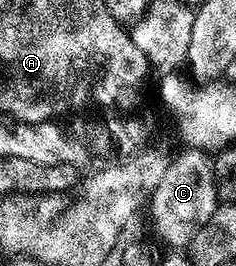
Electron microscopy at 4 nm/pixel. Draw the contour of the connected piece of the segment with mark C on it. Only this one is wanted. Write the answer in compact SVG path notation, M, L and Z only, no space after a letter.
M185 149L175 155L166 172L148 194L147 210L154 233L171 247L186 248L199 223L219 206L214 164L206 152Z

